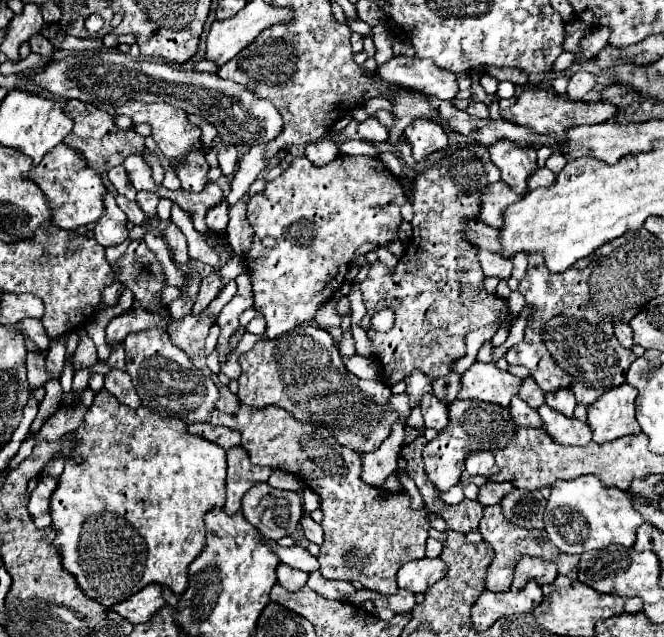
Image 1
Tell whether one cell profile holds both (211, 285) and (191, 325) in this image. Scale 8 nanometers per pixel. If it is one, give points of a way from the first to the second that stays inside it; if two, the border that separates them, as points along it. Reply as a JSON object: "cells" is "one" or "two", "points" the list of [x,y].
{"cells":"two","points":[[191,313],[199,315],[202,310],[205,310],[210,305],[210,302],[222,291],[225,283]]}

